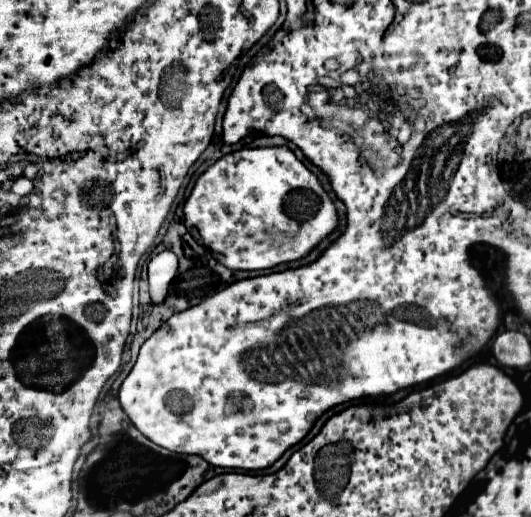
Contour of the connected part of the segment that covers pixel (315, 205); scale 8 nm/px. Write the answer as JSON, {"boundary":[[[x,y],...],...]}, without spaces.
{"boundary":[[[242,148],[222,156],[194,184],[184,204],[184,224],[198,234],[212,256],[230,270],[268,270],[304,258],[336,224],[336,208],[318,178],[288,148]]]}

